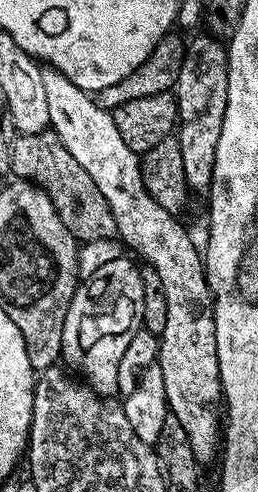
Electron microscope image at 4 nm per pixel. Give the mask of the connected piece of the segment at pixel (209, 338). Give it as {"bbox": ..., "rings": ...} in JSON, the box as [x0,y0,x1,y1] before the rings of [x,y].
{"bbox":[41,67,222,463],"rings":[[[52,67],[42,68],[41,75],[43,77],[43,92],[47,95],[47,113],[52,132],[57,134],[57,137],[63,143],[63,147],[67,147],[67,151],[71,151],[71,156],[75,159],[75,163],[79,163],[79,167],[83,167],[83,171],[87,171],[87,175],[91,175],[91,179],[95,179],[95,187],[99,187],[99,191],[103,191],[103,199],[107,199],[107,207],[117,224],[117,237],[128,248],[130,245],[145,260],[144,264],[158,273],[159,280],[163,283],[163,295],[167,299],[167,327],[163,327],[163,331],[159,335],[159,364],[163,371],[163,387],[167,391],[169,412],[175,415],[175,419],[179,419],[179,423],[183,423],[183,431],[187,431],[187,439],[191,443],[191,451],[195,451],[195,459],[198,463],[206,463],[205,461],[211,460],[213,456],[216,458],[219,453],[219,402],[222,400],[222,396],[221,372],[219,371],[219,359],[217,358],[217,348],[215,347],[215,319],[213,318],[215,295],[209,290],[209,284],[205,278],[205,262],[202,250],[199,248],[199,245],[193,242],[192,235],[177,222],[180,220],[174,214],[167,212],[163,207],[159,207],[159,203],[155,203],[155,199],[147,191],[145,180],[141,174],[141,157],[133,153],[127,143],[123,141],[123,136],[115,125],[112,112],[97,104],[96,100],[86,90],[75,87],[75,83],[71,83],[58,69]]]}

